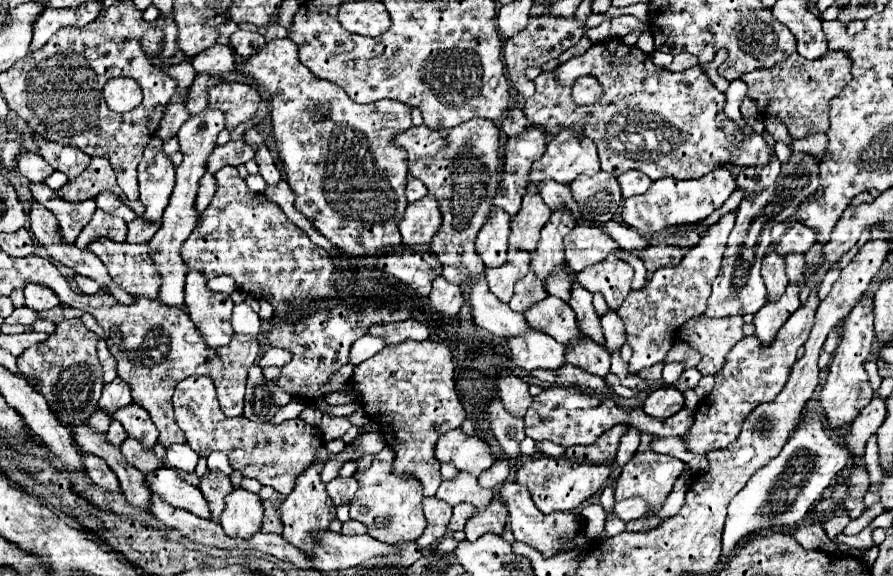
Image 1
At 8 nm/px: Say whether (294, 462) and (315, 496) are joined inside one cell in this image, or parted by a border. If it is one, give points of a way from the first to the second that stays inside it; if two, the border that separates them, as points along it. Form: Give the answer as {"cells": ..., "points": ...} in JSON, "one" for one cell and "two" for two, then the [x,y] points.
{"cells":"two","points":[[286,496],[292,493],[296,480],[302,472],[311,468],[312,464],[317,462],[324,463]]}

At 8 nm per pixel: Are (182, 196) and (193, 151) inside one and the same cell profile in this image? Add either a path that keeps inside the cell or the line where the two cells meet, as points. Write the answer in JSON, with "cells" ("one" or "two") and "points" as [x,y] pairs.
{"cells":"one","points":[[182,187],[191,159]]}

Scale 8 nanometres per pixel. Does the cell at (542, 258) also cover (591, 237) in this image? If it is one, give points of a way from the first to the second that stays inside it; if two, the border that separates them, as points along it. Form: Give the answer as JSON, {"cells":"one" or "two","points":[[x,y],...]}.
{"cells":"two","points":[[565,264],[565,246],[563,241],[564,238],[577,225]]}

